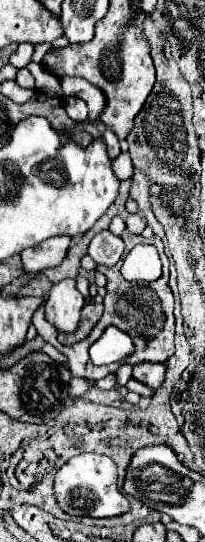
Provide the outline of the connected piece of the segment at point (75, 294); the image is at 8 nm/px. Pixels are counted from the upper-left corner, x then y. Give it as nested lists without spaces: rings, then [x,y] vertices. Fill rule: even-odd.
[[[65,278],[51,286],[49,300],[45,304],[45,316],[57,326],[57,330],[73,332],[79,322],[79,312],[85,306],[83,294],[77,290],[75,278]]]

